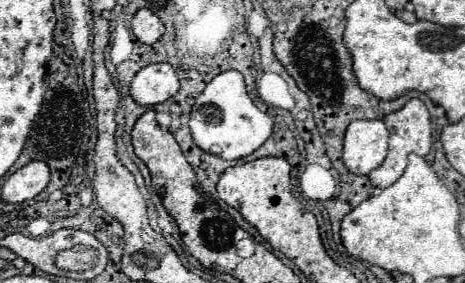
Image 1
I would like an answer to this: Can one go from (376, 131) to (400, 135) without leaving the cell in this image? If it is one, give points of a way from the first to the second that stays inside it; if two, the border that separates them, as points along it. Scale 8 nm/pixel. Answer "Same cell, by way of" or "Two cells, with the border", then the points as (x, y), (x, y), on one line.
Two cells, with the border (368, 177), (375, 168), (381, 166), (388, 154), (390, 132), (383, 119)

